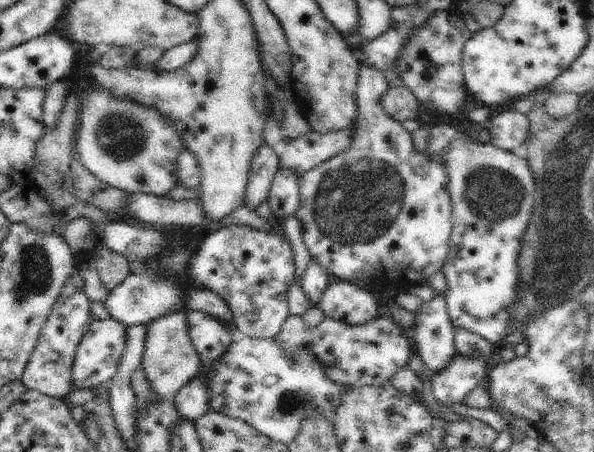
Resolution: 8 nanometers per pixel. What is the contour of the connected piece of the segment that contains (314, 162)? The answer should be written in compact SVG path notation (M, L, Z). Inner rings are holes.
M350 128L329 134L312 130L305 136L287 142L284 153L279 158L279 168L295 170L297 176L301 176L333 158L341 150L345 150L349 142L351 142Z

